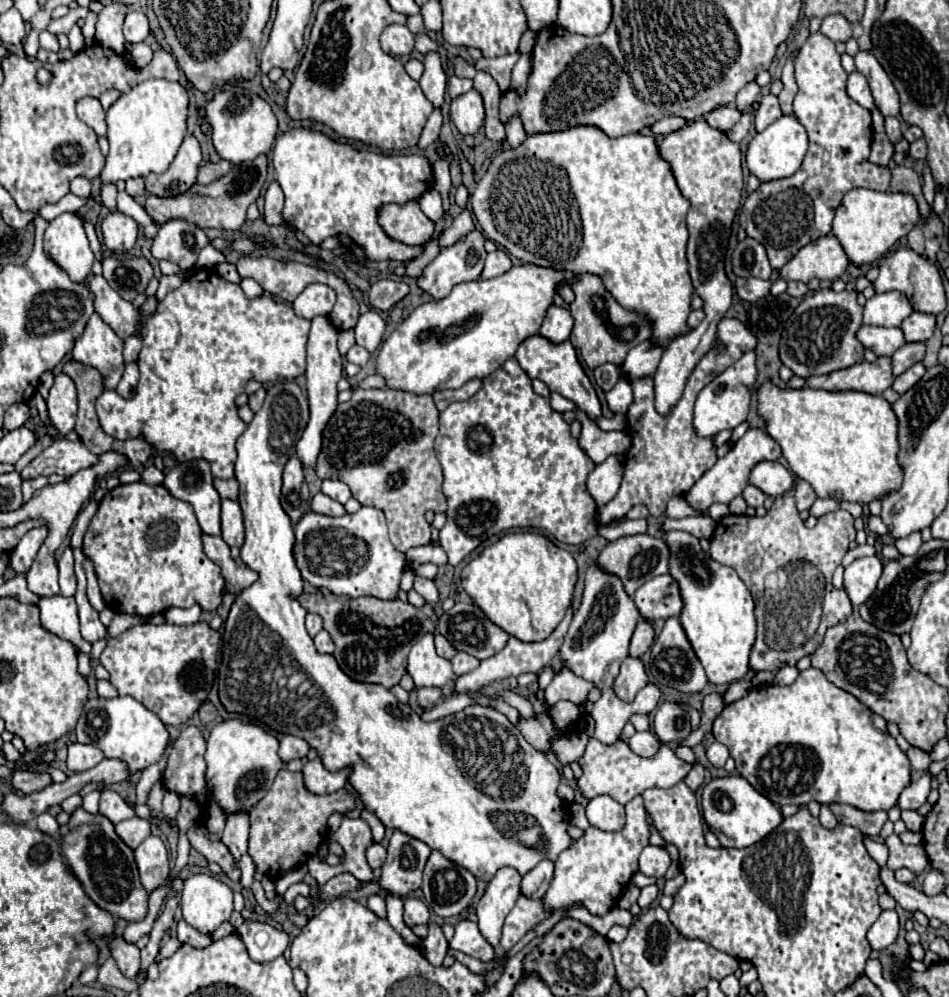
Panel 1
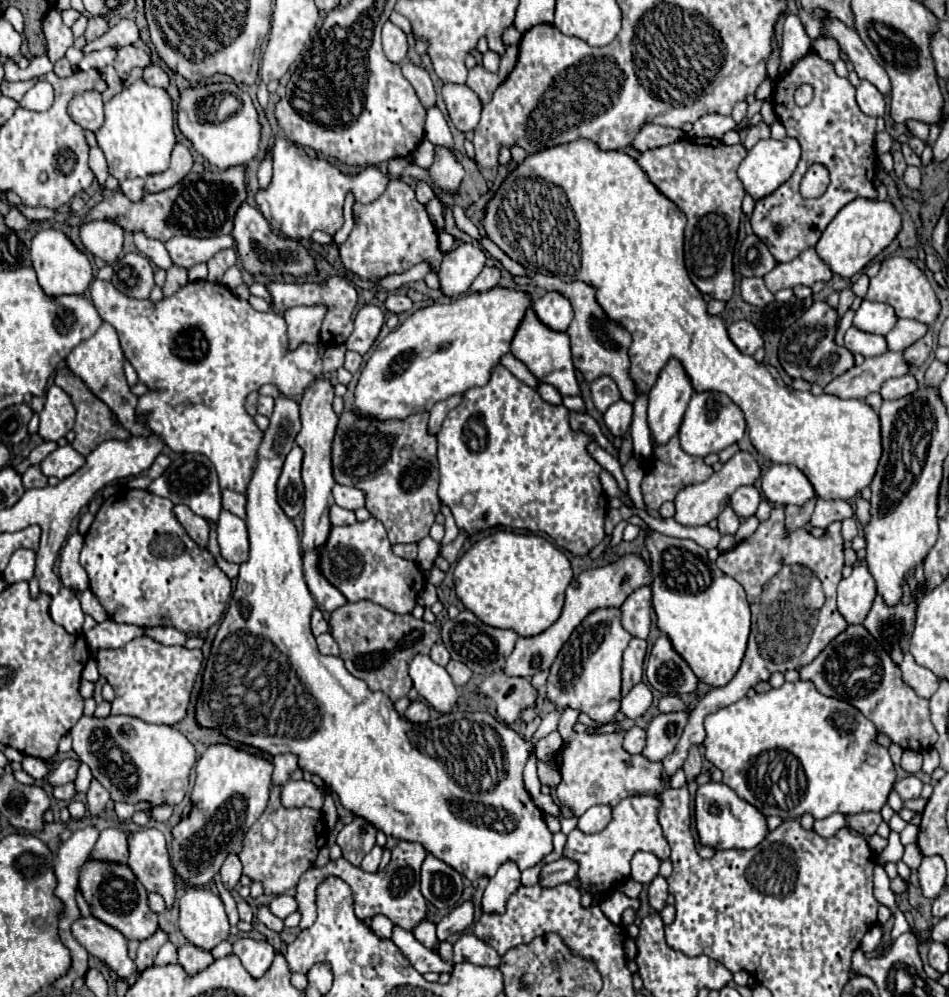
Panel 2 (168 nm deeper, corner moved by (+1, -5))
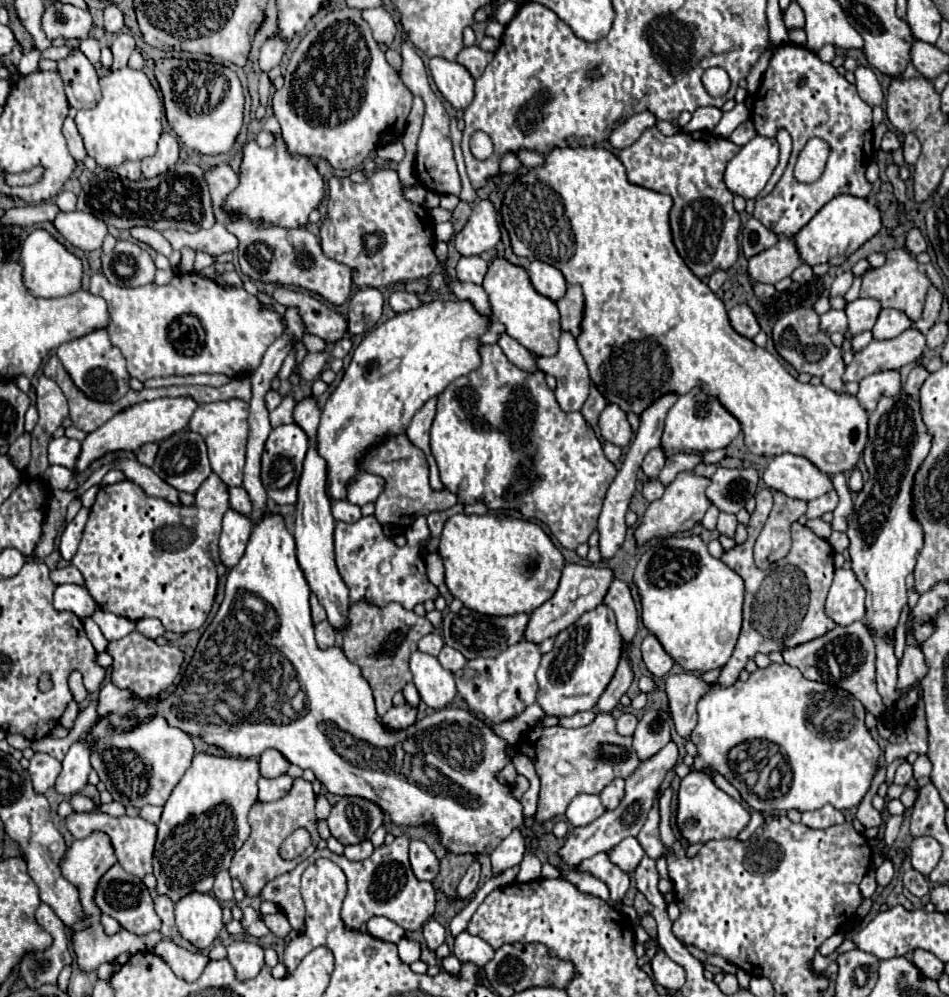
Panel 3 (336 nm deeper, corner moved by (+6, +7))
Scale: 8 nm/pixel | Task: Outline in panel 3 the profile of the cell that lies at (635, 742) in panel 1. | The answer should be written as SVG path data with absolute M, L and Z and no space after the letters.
M631 712L621 714L621 718L617 720L617 732L623 736L631 736L635 732L635 726L637 726L637 718Z

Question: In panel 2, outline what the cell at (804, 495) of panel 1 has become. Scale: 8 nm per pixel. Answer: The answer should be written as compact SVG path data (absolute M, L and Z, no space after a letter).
M814 500L806 502L804 506L786 506L784 512L786 512L786 520L784 520L784 526L786 526L786 532L794 532L798 528L804 528L808 522L810 522L810 516L812 516L812 510L814 510Z

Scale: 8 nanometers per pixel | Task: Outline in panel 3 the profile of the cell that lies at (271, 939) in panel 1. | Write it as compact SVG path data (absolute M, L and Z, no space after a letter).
M235 938L227 946L227 958L235 966L239 980L249 980L263 968L263 948L255 942Z

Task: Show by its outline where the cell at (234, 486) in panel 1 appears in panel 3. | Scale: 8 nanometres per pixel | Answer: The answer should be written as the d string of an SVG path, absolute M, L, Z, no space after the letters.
M235 486L235 488L227 488L227 492L229 492L229 504L231 504L231 508L235 512L239 512L239 514L249 516L249 512L253 510L253 506L251 506L251 500L249 500L249 494L245 492L245 488Z

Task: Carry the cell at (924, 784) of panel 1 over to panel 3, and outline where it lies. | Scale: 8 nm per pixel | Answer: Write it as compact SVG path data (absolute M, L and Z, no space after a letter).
M901 762L899 768L897 768L897 774L895 774L895 784L907 784L909 780L913 778L913 768L909 762Z

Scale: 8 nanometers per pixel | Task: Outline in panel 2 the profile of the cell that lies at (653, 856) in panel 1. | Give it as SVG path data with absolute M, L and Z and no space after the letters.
M636 852L632 858L632 878L640 884L650 884L654 876L658 876L660 860L650 852Z

